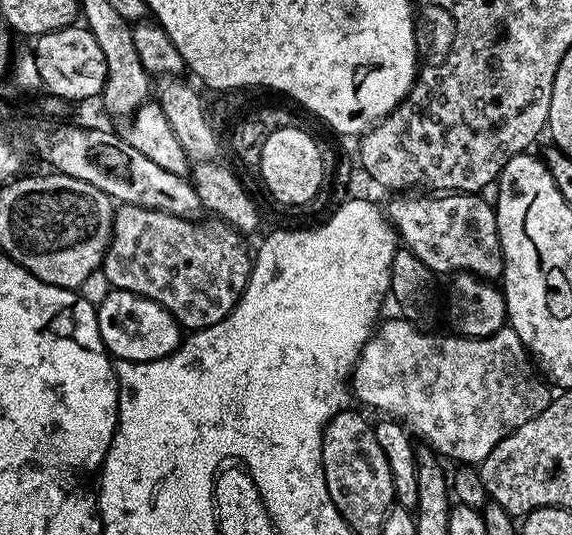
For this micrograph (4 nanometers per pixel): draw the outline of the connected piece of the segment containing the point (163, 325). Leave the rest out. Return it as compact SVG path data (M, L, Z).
M112 290L102 300L100 306L96 307L96 319L98 320L98 332L104 341L104 349L116 360L126 362L158 360L168 354L173 354L182 341L182 327L176 323L174 316L170 316L170 312L166 308L162 308L162 304L125 290Z

